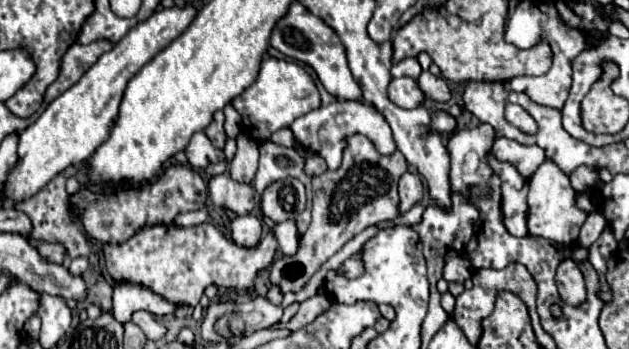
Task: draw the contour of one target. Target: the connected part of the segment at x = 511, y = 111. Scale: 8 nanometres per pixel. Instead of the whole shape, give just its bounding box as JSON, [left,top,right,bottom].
[505,105,537,133]

